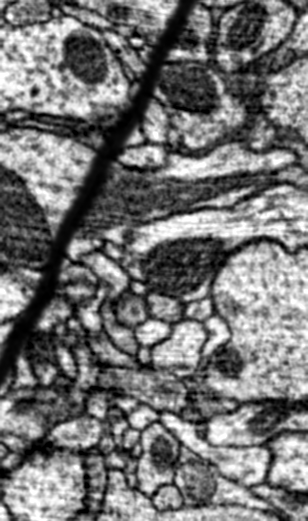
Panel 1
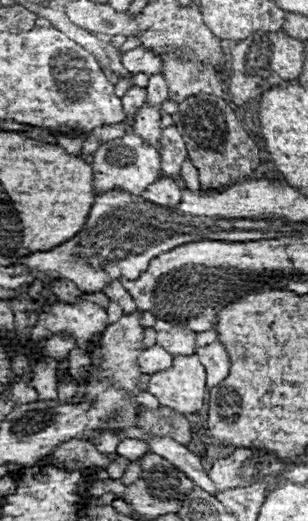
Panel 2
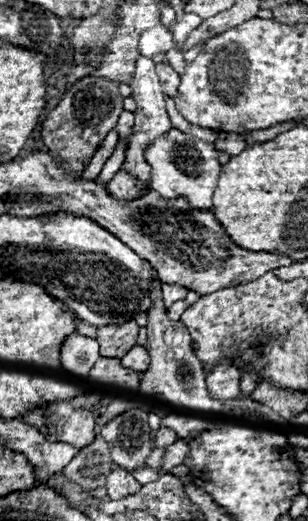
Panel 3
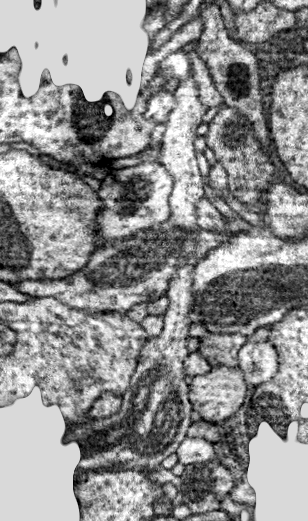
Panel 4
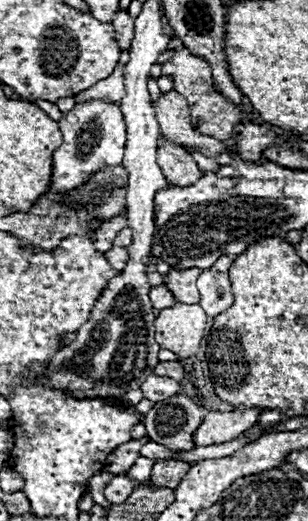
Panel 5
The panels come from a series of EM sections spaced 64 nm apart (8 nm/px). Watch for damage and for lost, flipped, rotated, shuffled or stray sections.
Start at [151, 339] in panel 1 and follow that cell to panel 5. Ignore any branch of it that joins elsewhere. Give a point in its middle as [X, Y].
[161, 298]

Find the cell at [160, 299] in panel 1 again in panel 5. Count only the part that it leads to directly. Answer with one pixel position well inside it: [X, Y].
[182, 283]

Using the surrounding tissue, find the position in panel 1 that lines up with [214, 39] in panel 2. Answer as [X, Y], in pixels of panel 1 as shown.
[199, 8]

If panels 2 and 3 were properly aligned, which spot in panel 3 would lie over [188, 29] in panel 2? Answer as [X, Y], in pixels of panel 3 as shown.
[120, 16]

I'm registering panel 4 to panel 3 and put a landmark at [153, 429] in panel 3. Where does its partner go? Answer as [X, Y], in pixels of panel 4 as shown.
[177, 481]

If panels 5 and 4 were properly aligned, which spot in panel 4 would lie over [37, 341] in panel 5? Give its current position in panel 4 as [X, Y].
[85, 408]

